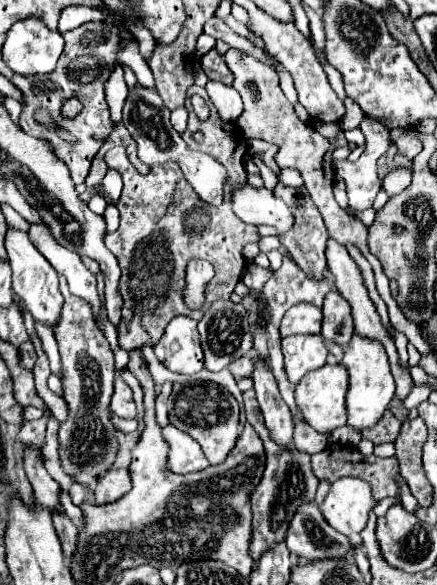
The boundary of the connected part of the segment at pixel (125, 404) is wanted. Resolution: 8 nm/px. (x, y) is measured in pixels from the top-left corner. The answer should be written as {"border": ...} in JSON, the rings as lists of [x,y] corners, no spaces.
{"border":[[[115,379],[115,393],[111,397],[111,411],[119,417],[133,419],[137,415],[137,405],[133,401],[133,391],[123,379]]]}

